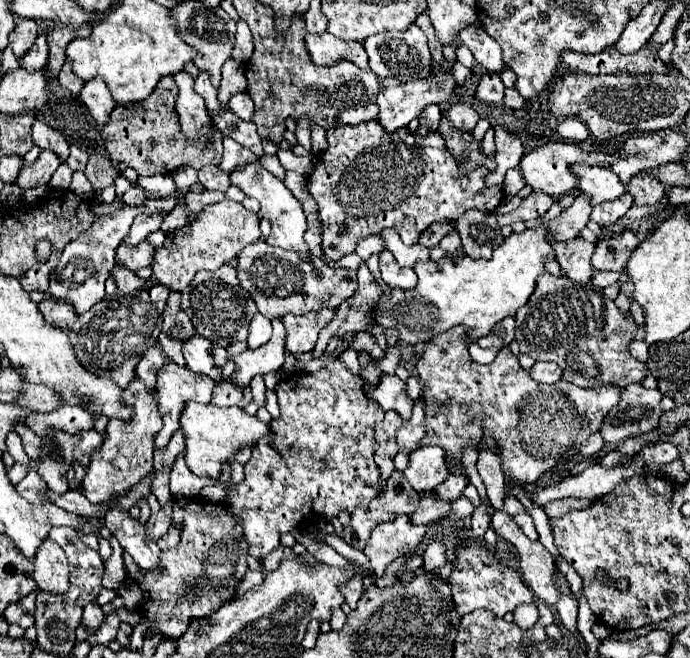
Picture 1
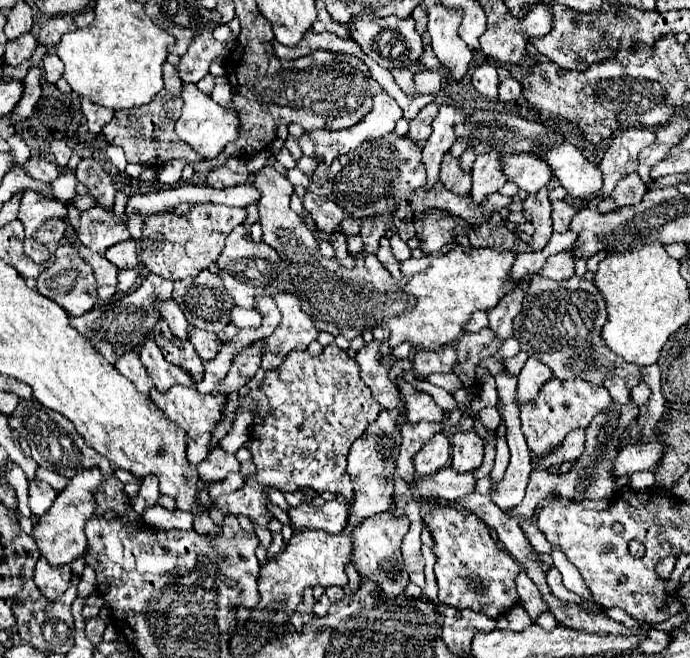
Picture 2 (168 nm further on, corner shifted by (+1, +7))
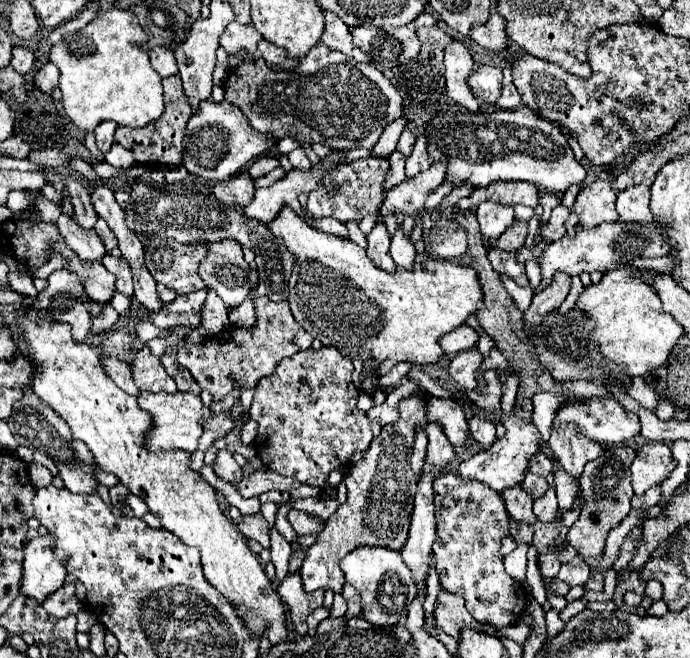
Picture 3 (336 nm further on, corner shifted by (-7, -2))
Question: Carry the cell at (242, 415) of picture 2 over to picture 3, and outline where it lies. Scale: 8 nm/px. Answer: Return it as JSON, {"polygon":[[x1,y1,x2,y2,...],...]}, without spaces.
{"polygon":[[226,448,218,452,218,458,214,462,214,472,226,482,234,482,234,480,242,478,242,468,236,464,234,454]]}

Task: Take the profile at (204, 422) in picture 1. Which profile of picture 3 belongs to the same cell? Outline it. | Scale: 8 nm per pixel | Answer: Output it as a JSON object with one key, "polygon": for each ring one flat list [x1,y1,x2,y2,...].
{"polygon":[[142,390,138,394,138,404,152,412,152,420,156,420,156,432,152,432,152,440,148,440,148,450,158,452,158,450,168,450,168,448,178,448,184,452,196,452,198,448,198,440,204,434,204,426,202,422,208,422,212,416,212,410,206,408,202,404,202,400,198,396,192,396,190,392,176,392,176,394,168,394,168,392,146,392]]}

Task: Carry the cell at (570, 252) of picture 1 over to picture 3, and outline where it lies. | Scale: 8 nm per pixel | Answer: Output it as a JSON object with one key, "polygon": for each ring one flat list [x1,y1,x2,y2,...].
{"polygon":[[556,272,552,276,550,286,546,286,542,292,534,294,532,304,524,312,524,322,532,324,532,326,540,324,544,314,556,310,564,302,564,298,568,296,568,292,570,292,570,276,564,272]]}

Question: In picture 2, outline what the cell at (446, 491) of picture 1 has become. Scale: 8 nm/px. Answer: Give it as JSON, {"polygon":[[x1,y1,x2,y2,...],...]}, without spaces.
{"polygon":[[458,429,452,437,452,467,460,473,478,469,482,465,484,445,476,431]]}

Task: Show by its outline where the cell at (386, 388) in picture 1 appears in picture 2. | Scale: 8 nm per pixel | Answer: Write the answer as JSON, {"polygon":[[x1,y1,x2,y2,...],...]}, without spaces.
{"polygon":[[400,379,400,393,406,403,406,417,410,423,430,421,430,423,442,423,446,413,436,405,432,395,416,391,410,383]]}

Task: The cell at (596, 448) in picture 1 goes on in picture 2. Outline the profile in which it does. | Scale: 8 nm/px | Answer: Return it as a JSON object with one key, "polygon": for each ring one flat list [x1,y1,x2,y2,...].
{"polygon":[[576,429,566,435,564,443,560,443,560,447,556,451,542,457,539,460,539,466,548,470,553,465,560,465,564,461,576,461,582,455,582,451,584,451,584,431]]}

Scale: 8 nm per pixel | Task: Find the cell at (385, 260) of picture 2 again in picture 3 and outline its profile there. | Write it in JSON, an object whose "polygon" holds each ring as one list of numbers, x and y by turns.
{"polygon":[[376,224,366,238,368,238,368,250,366,252,368,252,370,260,386,272,396,272,398,264,390,256,390,236,386,232,386,226]]}

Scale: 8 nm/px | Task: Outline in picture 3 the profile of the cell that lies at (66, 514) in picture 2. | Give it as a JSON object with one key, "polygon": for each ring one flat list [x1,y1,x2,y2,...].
{"polygon":[[40,534,24,548,24,584,22,594,42,602,48,594,56,592,66,582,66,564,52,552,56,538]]}

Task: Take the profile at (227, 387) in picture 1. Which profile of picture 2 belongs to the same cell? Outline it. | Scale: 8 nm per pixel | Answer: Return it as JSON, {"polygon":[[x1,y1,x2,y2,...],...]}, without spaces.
{"polygon":[[193,325,188,327,188,335,190,335,190,341,194,343,194,347,196,347,196,351,198,351,202,361,212,359,220,351,220,347,222,347,218,335,214,335,210,331,200,331,198,327]]}

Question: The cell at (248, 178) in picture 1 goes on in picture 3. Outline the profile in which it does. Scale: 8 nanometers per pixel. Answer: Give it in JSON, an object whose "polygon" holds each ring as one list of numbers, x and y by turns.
{"polygon":[[282,208,280,214,268,224,268,230,270,230,274,236,282,238,284,244,286,244,286,248,288,248,288,252,292,252,294,258,296,258,296,260,294,260,294,268,292,268,290,298,288,298,296,322,300,322,300,326,302,326,312,338,318,338,324,346,336,346,342,354,352,354,352,348,354,348,352,358,360,358,362,362,374,358,374,362,372,362,372,366,370,366,370,370,368,370,370,376,374,376,376,370,378,370,380,376,384,376,384,374,386,374,394,364,398,364,398,362,436,364,436,362,444,356,444,350,440,348,440,338,442,338,444,334,456,330,458,326,462,326,462,324,468,320,470,314,476,314,480,308,484,308,484,292,482,292,482,286,480,286,480,278,478,278,476,270,470,268,470,266,460,266,460,264,454,264,454,262,448,262,448,260,424,260,424,262,416,264,414,270,398,268,396,274,390,274,390,272,384,272,382,268,378,268,378,266,366,256,366,250,364,250,364,248,356,246,356,244,354,244,352,240,348,240,348,238,340,238,340,236,332,236,332,234,324,234,324,232,320,232,320,230,314,230,314,228,308,226,292,208]]}

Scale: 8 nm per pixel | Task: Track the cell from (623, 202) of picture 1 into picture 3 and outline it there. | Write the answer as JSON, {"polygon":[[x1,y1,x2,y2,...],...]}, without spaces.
{"polygon":[[630,186,618,192,616,212,624,222,650,222,650,188,648,186]]}

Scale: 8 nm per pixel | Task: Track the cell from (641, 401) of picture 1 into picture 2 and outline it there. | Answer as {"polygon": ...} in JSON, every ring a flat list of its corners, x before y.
{"polygon":[[614,403,610,407,610,411,596,415,596,419,586,429,584,453,574,463,572,471,566,473,566,475,556,475,556,473,532,469,524,501,516,509,510,509,508,513,516,519,518,517,532,517,532,513,542,503,546,503,548,497,554,497,554,495,562,495,562,497,576,499,576,501,582,501,582,499,608,499,616,491,616,481,612,479,612,459,616,459,616,453,620,451,622,433,636,419,636,411,638,411,636,403,628,403,628,405]]}

